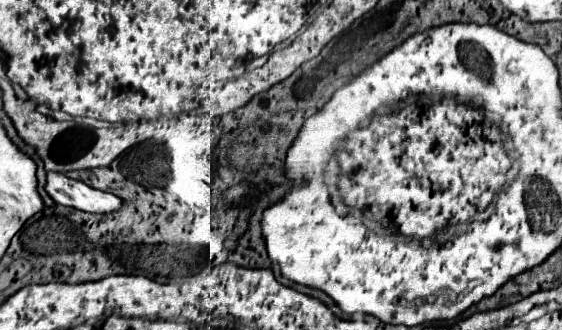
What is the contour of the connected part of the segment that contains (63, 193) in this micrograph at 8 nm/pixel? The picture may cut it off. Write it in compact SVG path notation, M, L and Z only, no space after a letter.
M58 172L46 174L46 186L44 190L48 196L60 204L70 206L82 212L96 212L96 214L108 214L122 206L122 200L110 192L96 190L80 180L72 180Z

